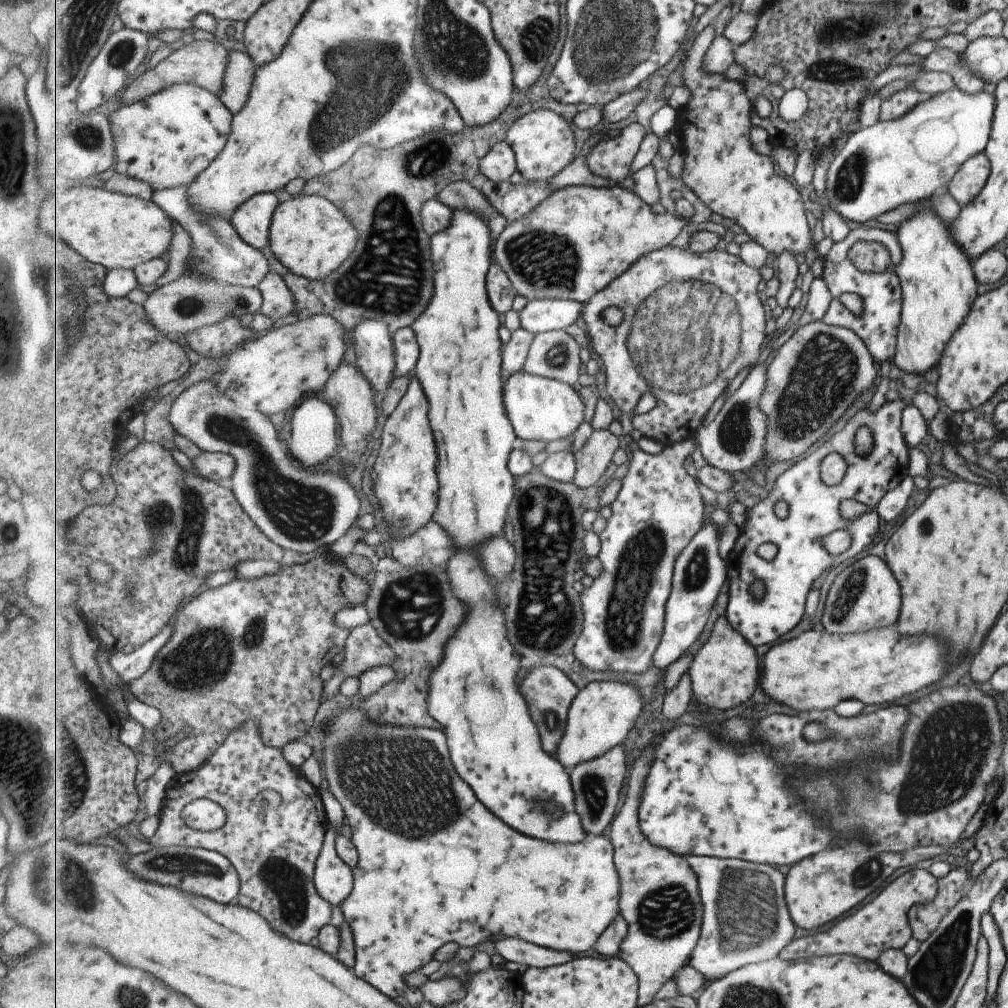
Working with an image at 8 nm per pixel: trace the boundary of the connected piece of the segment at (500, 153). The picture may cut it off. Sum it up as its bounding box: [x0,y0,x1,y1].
[481,140,518,182]

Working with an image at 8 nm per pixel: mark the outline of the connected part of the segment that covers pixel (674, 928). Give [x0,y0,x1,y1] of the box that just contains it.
[608,744,704,1007]

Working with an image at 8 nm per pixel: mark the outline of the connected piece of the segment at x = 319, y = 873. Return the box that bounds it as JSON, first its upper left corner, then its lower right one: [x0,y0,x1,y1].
[315,822,355,906]

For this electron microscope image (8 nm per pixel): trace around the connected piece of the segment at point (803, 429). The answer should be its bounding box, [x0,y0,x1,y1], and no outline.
[745,321,875,485]

